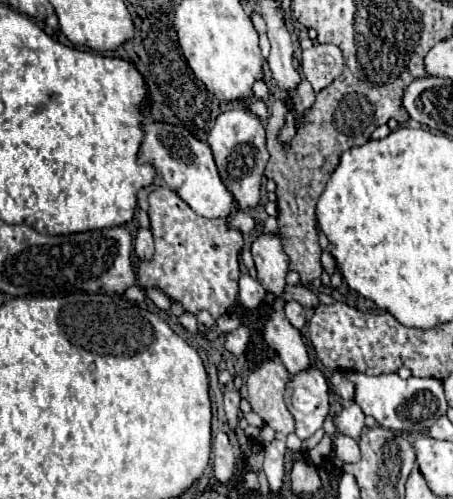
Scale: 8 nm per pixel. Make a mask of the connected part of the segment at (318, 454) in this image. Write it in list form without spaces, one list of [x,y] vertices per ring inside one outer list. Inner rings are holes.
[[[324,435],[324,439],[322,439],[313,449],[309,450],[307,455],[316,466],[319,466],[323,459],[329,456],[330,449],[332,449],[332,439],[330,439],[330,435]]]

